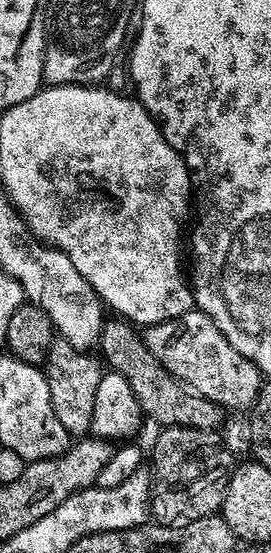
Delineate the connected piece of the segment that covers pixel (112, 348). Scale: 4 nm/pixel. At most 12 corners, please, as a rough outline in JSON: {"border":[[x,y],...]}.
{"border":[[120,318],[99,351],[127,377],[142,416],[166,427],[220,428],[223,409],[167,373]]}

